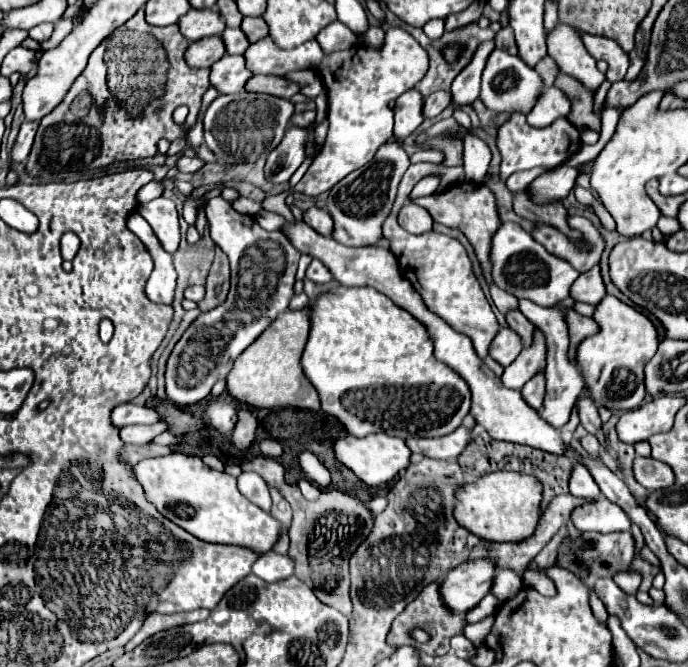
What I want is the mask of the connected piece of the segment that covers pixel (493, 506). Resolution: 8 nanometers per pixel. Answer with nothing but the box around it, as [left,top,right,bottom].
[455,472,543,542]

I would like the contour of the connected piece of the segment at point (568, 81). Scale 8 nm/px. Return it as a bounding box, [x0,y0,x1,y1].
[555,74,601,132]

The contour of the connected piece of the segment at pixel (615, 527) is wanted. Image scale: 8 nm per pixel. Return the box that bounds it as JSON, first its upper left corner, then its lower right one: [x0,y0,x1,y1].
[571,496,631,534]

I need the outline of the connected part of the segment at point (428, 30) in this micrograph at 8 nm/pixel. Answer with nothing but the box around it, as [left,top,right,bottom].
[423,18,445,40]

